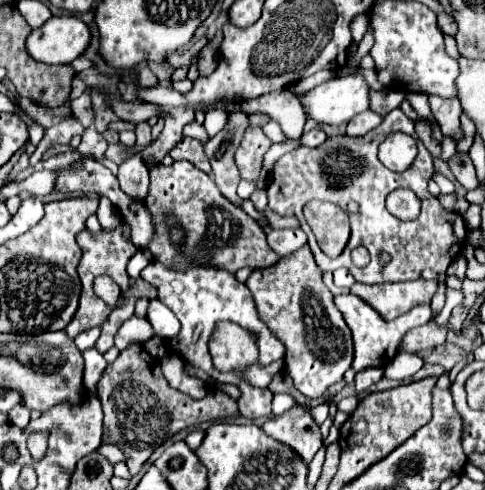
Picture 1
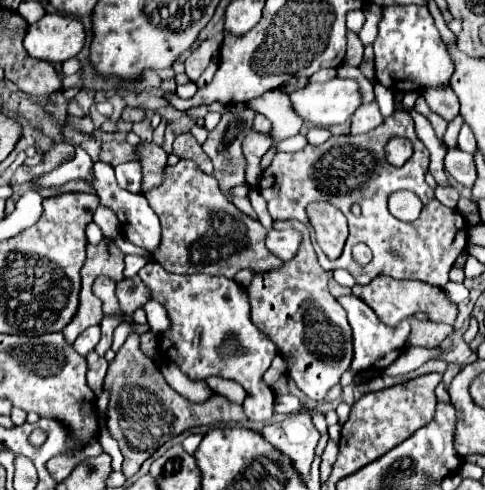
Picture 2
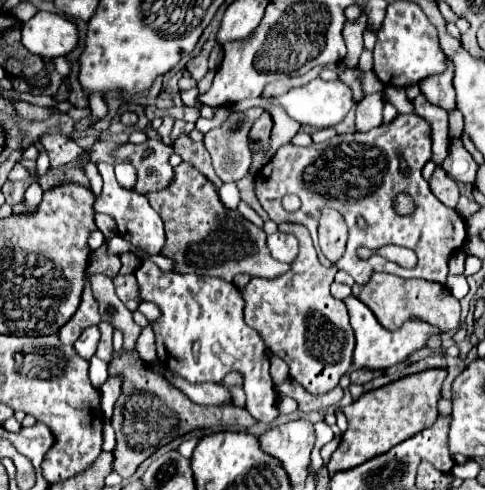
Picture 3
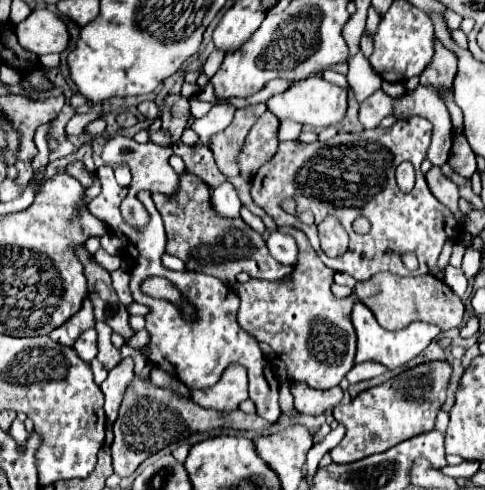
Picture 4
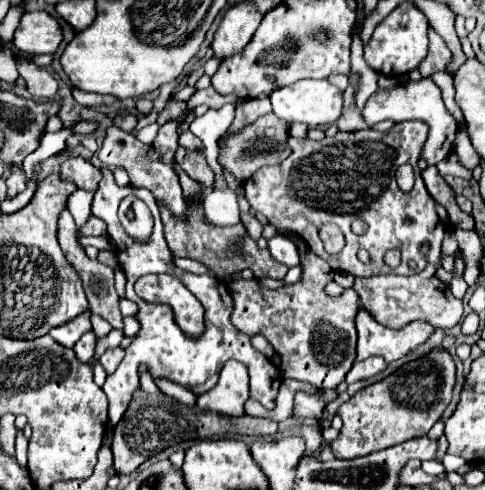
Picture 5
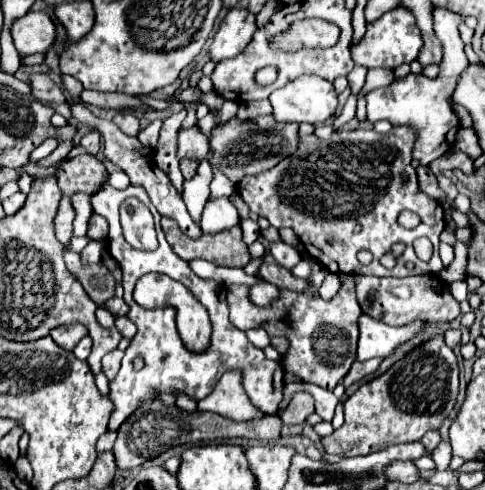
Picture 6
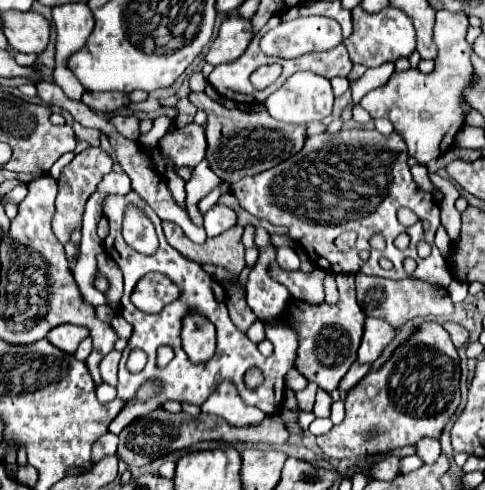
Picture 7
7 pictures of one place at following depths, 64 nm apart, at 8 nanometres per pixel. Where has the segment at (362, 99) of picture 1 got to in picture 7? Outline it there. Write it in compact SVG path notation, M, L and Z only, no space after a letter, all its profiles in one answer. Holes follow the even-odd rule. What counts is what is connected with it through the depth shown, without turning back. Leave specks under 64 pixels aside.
M296 72L276 92L272 92L264 100L268 114L272 118L276 118L280 122L288 122L288 124L308 124L314 120L322 120L322 118L330 116L332 104L334 104L334 94L332 94L330 82L324 76L318 76L312 72Z

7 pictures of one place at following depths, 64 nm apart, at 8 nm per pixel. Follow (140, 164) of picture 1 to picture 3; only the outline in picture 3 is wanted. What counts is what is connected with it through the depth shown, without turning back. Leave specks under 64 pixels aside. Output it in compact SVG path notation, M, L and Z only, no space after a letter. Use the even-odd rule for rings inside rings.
M116 162L114 168L116 168L116 180L124 188L132 190L132 184L136 184L136 170L132 168L132 164L128 164L128 162Z

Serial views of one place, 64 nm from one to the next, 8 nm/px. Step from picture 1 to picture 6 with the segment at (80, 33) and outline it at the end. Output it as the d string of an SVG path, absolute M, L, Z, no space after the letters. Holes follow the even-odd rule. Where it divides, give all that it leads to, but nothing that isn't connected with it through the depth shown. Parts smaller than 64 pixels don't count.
M28 12L12 24L12 40L20 56L48 52L56 40L54 22L46 12Z

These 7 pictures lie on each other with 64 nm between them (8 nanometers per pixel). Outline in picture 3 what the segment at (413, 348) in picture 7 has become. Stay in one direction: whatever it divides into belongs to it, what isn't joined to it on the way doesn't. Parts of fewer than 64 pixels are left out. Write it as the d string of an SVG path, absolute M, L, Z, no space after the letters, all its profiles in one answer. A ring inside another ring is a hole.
M428 368L410 376L404 376L400 380L394 380L382 388L364 392L358 400L354 400L350 406L340 408L348 420L348 430L342 436L336 452L330 456L328 470L348 470L364 460L370 460L378 454L384 454L392 446L396 446L400 440L406 440L408 436L414 436L416 432L422 432L424 428L430 428L438 418L438 400L442 392L442 382L446 378L446 368Z

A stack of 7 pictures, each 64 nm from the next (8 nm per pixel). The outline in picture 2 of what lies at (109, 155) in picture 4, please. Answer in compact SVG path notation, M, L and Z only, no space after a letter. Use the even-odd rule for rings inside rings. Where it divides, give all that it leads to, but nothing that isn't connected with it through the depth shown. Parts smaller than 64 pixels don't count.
M144 142L144 144L136 146L134 154L142 166L142 188L140 188L140 192L146 194L148 190L158 188L162 184L168 152L162 146L158 146L156 142Z

